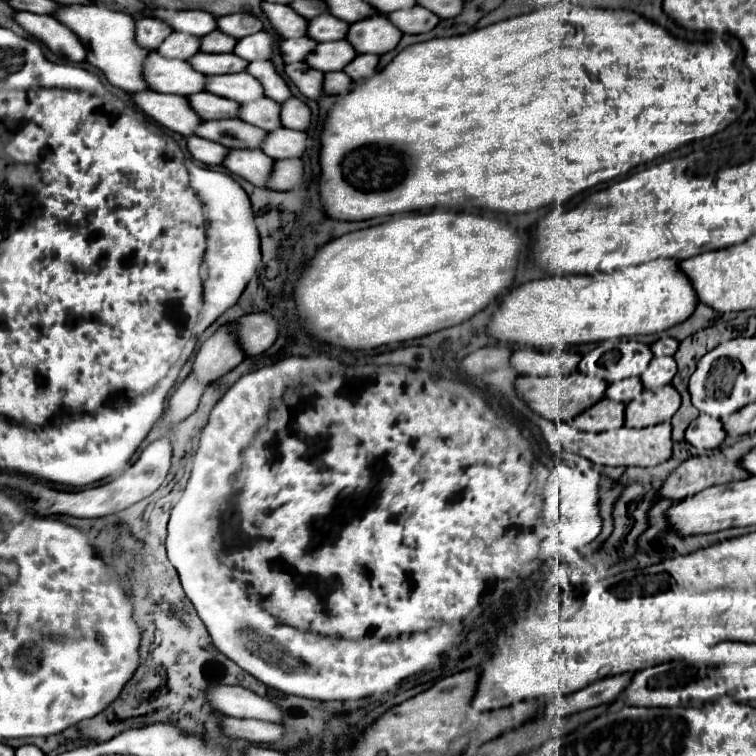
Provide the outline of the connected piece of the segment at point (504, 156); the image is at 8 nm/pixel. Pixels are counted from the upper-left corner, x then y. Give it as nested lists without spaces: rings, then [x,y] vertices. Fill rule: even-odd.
[[[556,3],[556,5],[546,5],[540,7],[532,13],[526,15],[518,15],[494,25],[488,25],[484,29],[474,29],[470,33],[464,35],[454,35],[454,37],[444,37],[444,39],[430,39],[424,43],[416,43],[410,45],[406,49],[402,49],[388,67],[384,67],[382,71],[378,71],[372,79],[362,81],[358,87],[354,87],[348,95],[340,97],[334,107],[328,113],[326,125],[324,125],[324,133],[322,133],[322,149],[320,149],[320,167],[322,167],[322,185],[320,185],[320,195],[322,195],[322,205],[324,211],[328,213],[328,217],[332,219],[342,219],[342,221],[364,221],[364,219],[372,219],[372,217],[382,217],[382,215],[394,215],[394,213],[410,213],[410,211],[424,211],[424,209],[432,209],[432,207],[446,207],[446,209],[470,209],[470,207],[478,207],[478,209],[488,209],[488,211],[504,211],[504,213],[522,213],[522,211],[532,211],[532,209],[540,209],[544,205],[562,205],[568,199],[572,199],[574,195],[598,185],[598,183],[606,183],[612,181],[624,173],[628,173],[630,169],[654,161],[654,157],[662,157],[682,145],[688,145],[696,139],[704,139],[704,137],[712,137],[714,133],[726,129],[728,125],[732,125],[744,111],[746,111],[746,101],[740,97],[740,83],[742,83],[742,75],[738,73],[738,69],[734,67],[734,59],[736,53],[730,45],[726,45],[724,41],[708,41],[708,43],[700,43],[700,41],[686,41],[686,39],[678,39],[674,35],[670,35],[662,25],[634,13],[634,11],[626,11],[626,9],[586,9],[580,5],[572,5],[572,3]],[[544,23],[548,23],[548,29],[558,29],[558,31],[544,31]]]

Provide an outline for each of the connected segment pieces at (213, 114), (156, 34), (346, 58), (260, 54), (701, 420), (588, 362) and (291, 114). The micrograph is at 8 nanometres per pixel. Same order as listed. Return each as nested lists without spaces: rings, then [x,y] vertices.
[[[200,91],[196,95],[188,97],[188,103],[192,105],[192,109],[204,119],[236,119],[238,111],[240,111],[240,103],[226,99],[226,97],[218,97],[212,95],[210,91]]]
[[[144,17],[140,21],[136,21],[136,41],[140,47],[156,51],[160,47],[160,43],[172,33],[172,29],[156,19],[156,17]]]
[[[332,41],[332,43],[318,43],[316,49],[306,57],[306,63],[322,73],[340,71],[352,59],[356,51],[348,41]]]
[[[266,31],[248,35],[238,41],[234,53],[246,61],[256,61],[256,59],[270,59],[272,57],[272,47],[274,41]]]
[[[700,415],[694,419],[686,431],[686,441],[692,443],[696,449],[718,449],[726,439],[726,431],[720,419]]]
[[[614,339],[598,343],[596,349],[586,353],[578,365],[578,371],[586,375],[596,375],[608,383],[642,375],[642,371],[652,361],[650,345],[632,339]]]
[[[292,97],[292,99],[282,103],[280,117],[282,117],[284,127],[292,125],[292,129],[296,129],[296,131],[306,131],[310,127],[310,121],[312,121],[312,111],[306,103]]]

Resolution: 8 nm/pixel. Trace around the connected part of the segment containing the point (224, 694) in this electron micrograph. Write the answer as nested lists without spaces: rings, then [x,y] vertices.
[[[220,685],[208,693],[212,707],[228,717],[236,719],[260,719],[268,723],[282,723],[282,709],[266,697],[260,697],[244,687]]]

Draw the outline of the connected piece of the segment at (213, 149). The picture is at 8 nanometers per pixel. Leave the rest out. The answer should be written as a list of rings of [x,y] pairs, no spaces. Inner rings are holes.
[[[188,137],[188,149],[192,157],[204,165],[222,165],[224,157],[228,155],[226,147],[220,147],[220,143],[202,139],[202,137]]]

